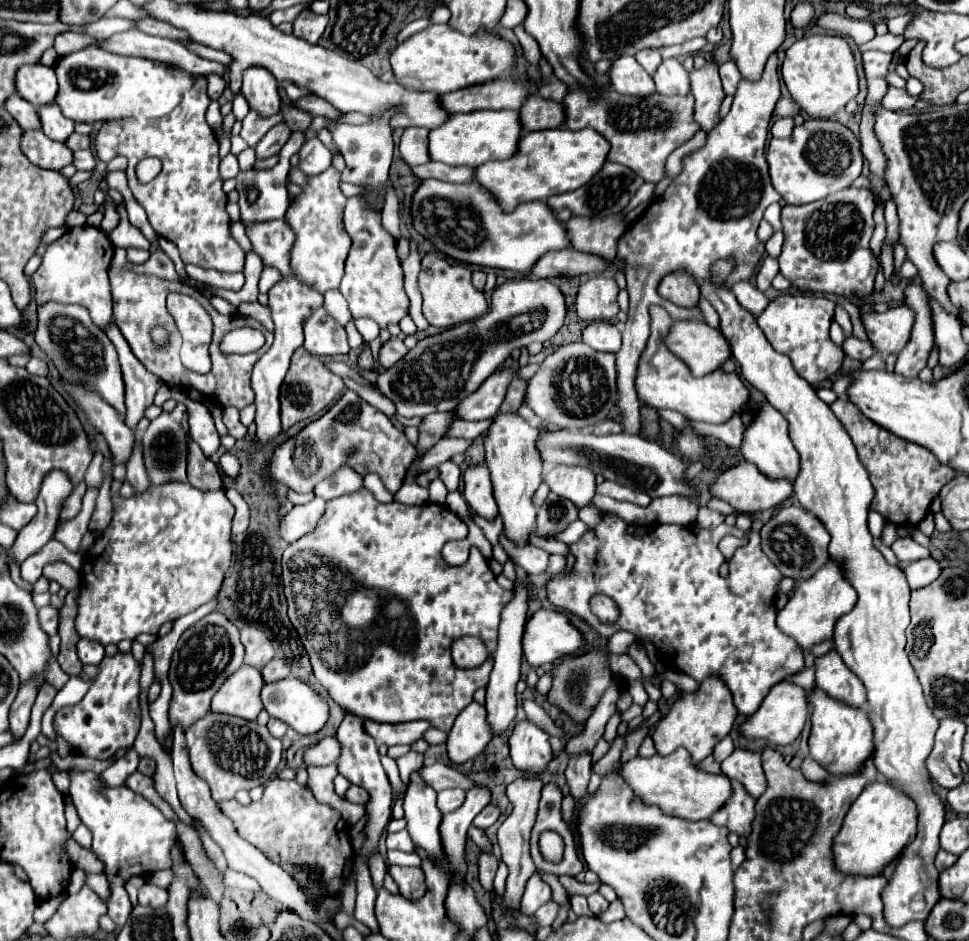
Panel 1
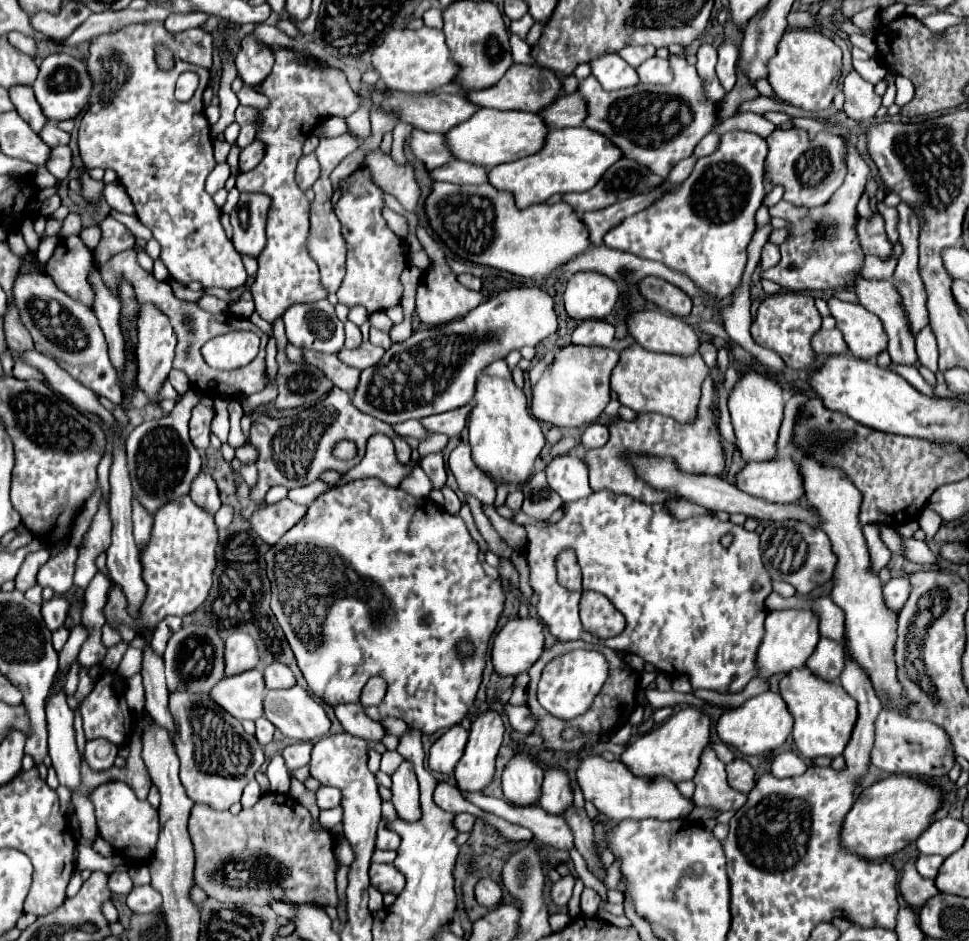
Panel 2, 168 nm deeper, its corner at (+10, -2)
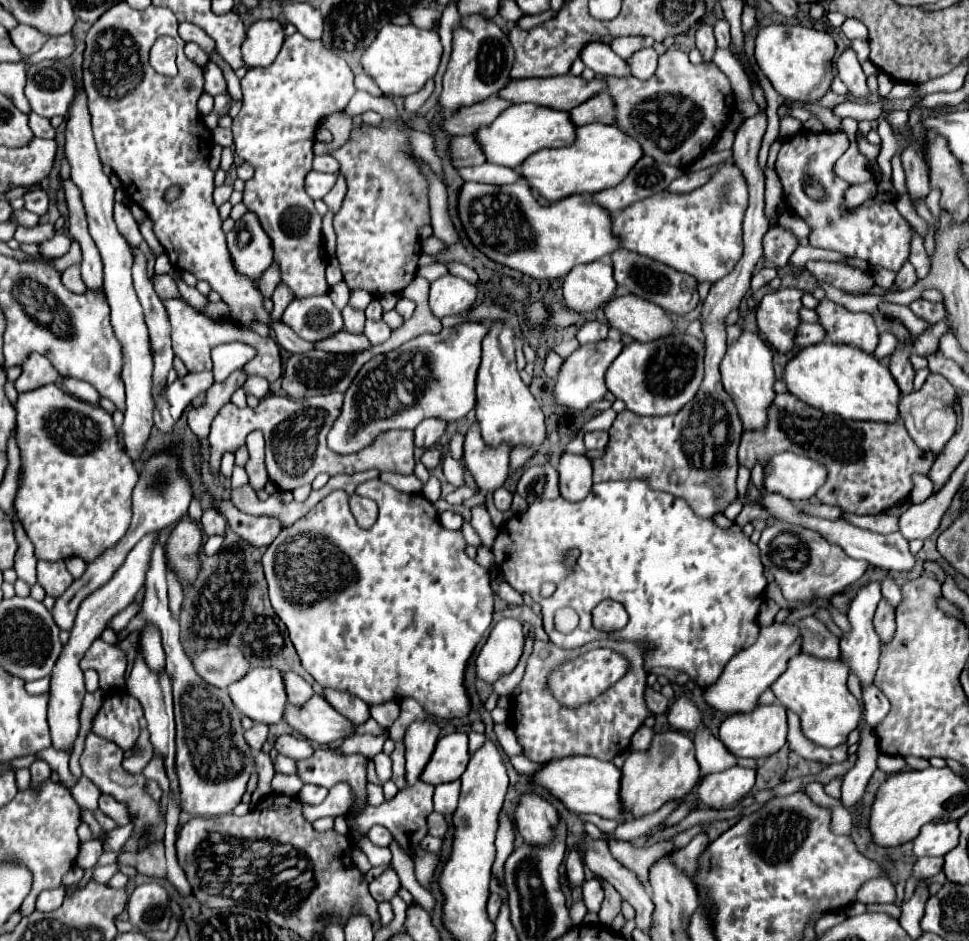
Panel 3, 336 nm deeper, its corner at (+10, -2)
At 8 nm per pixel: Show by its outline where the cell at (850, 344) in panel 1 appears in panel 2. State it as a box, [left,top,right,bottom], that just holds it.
[811,328,847,356]

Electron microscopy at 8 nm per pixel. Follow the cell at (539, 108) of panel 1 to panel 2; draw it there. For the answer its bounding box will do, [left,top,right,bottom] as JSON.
[539,94,587,130]

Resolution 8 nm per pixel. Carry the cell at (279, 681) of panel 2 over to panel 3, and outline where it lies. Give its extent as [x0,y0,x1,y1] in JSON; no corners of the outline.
[281,670,313,706]

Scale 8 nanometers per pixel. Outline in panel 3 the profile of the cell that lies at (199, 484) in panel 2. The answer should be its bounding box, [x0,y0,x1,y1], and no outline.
[201,506,225,536]

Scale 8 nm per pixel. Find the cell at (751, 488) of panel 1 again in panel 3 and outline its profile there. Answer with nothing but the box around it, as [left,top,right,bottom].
[763,452,827,500]

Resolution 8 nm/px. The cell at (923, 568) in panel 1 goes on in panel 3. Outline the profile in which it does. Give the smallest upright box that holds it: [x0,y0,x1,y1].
[873,598,895,642]

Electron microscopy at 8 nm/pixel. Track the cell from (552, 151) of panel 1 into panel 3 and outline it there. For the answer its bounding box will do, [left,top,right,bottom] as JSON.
[517,124,643,202]

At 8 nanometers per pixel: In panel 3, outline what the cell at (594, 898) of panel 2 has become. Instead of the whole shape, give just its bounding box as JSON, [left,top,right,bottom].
[583,880,603,912]

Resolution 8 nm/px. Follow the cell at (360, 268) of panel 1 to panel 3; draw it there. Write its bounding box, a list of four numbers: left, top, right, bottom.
[331,120,429,298]

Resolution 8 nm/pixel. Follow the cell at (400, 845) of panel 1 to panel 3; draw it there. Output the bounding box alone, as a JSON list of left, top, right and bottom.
[367,826,393,846]

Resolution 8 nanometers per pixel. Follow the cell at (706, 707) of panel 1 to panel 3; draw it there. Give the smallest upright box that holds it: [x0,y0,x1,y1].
[621,730,699,818]

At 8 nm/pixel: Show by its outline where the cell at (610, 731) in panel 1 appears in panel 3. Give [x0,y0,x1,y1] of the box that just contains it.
[533,756,635,822]

